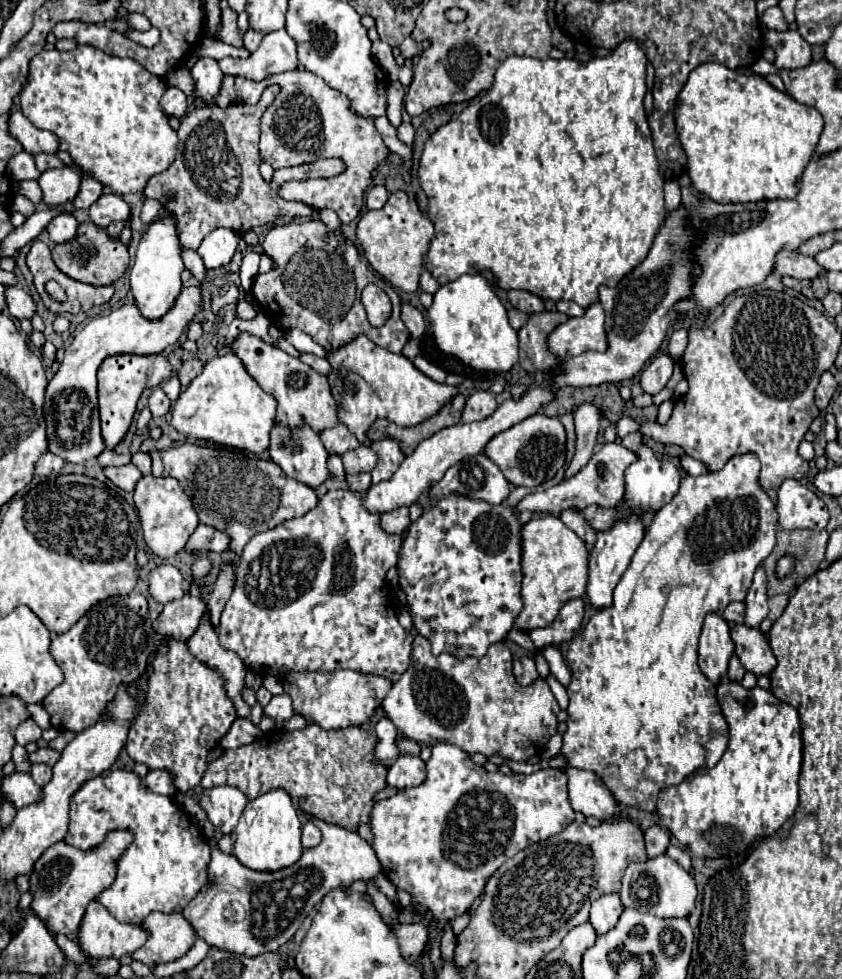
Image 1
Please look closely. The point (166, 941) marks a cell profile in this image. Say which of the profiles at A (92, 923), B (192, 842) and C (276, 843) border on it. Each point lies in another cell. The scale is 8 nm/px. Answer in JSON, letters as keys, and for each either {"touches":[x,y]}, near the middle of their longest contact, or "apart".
{"A":{"touches":[144,941]},"B":{"touches":[160,912]},"C":"apart"}

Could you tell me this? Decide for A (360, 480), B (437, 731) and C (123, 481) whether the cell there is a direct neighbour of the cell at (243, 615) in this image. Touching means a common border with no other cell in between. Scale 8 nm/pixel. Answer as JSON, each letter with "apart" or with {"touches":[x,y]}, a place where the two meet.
{"A":{"touches":[357,490]},"B":{"touches":[411,659]},"C":"apart"}

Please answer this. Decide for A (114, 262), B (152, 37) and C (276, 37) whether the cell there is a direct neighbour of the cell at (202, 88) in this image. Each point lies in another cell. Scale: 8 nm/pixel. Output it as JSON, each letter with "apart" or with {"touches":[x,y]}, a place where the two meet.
{"A":"apart","B":"apart","C":{"touches":[220,69]}}

